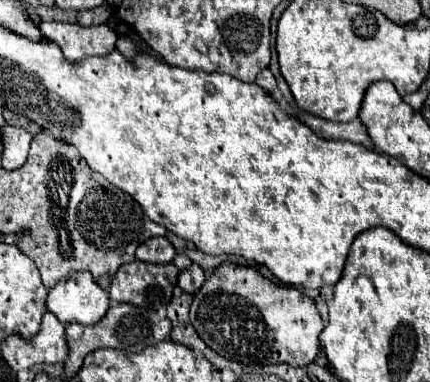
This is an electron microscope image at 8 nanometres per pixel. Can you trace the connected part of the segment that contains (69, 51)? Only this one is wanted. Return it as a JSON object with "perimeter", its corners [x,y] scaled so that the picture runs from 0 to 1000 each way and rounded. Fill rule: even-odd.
{"perimeter":[[[98,58],[93,79],[144,126],[158,157],[172,162],[200,147],[242,147],[256,136],[256,126],[265,126],[274,99],[274,89],[251,63],[195,73],[186,63]]]}

